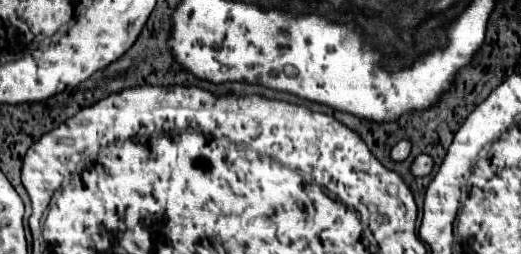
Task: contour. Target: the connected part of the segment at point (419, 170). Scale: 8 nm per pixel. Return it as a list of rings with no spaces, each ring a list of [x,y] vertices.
[[[420,154],[420,156],[414,160],[414,164],[412,164],[412,174],[414,174],[414,176],[428,176],[428,174],[432,172],[432,166],[434,166],[432,156]]]

